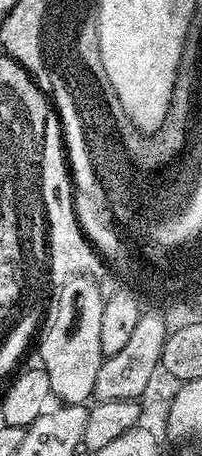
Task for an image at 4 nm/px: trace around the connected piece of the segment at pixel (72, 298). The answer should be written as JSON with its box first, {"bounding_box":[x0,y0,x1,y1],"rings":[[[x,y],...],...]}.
{"bounding_box":[37,276,105,404],"rings":[[[91,276],[85,278],[73,278],[69,282],[62,283],[62,285],[54,291],[53,297],[50,301],[50,306],[46,310],[45,317],[42,319],[41,329],[37,334],[37,342],[39,338],[39,358],[43,361],[40,362],[41,369],[49,376],[49,384],[51,385],[52,395],[54,395],[56,399],[59,398],[58,401],[63,404],[83,404],[88,401],[86,399],[87,397],[90,399],[92,395],[94,395],[95,385],[97,384],[97,372],[101,368],[101,364],[103,363],[105,357],[103,349],[101,348],[101,312],[103,311],[105,294],[104,291],[99,291],[99,286],[94,282],[93,278],[94,277]]]}

